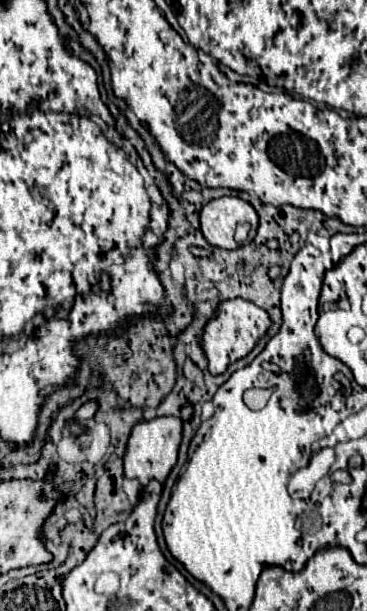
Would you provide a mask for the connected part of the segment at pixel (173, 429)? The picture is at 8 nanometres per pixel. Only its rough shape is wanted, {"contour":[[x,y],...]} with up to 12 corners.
{"contour":[[177,417],[133,425],[125,477],[163,483],[177,463]]}

